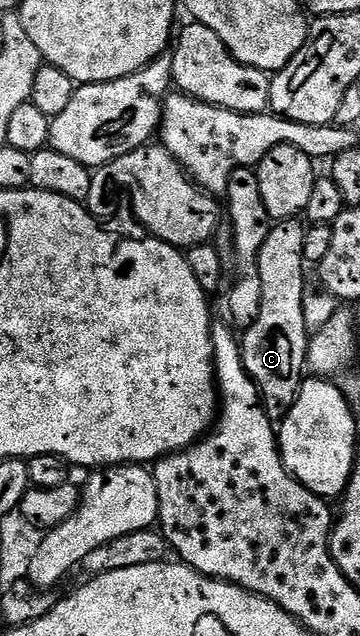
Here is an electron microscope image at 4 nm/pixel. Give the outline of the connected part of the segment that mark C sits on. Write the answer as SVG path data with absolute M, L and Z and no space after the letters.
M288 219L272 224L269 231L269 237L265 240L264 246L261 247L259 253L259 273L261 277L261 299L263 300L260 307L260 314L257 315L256 322L249 326L241 337L241 348L243 351L243 368L246 369L247 374L255 381L255 386L259 389L259 396L263 398L263 406L266 407L268 415L272 422L282 422L283 418L287 416L289 410L295 405L296 399L299 398L299 388L303 386L305 374L308 372L307 367L307 345L309 334L305 325L305 307L303 306L303 295L309 289L309 285L303 282L303 268L305 262L303 259L303 244L305 243L305 225L302 220Z

